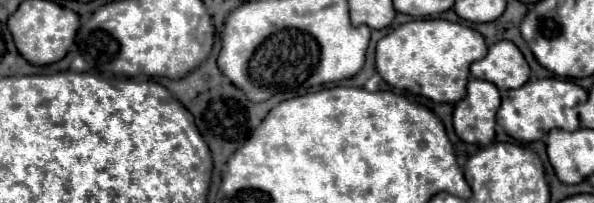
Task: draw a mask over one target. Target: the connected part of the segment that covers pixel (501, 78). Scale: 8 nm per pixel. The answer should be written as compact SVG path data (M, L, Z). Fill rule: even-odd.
M498 41L488 49L488 55L470 65L476 79L492 81L498 89L518 89L530 77L530 67L512 41Z

